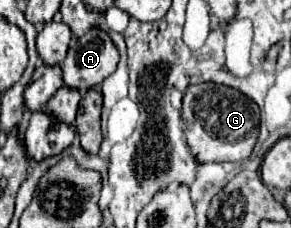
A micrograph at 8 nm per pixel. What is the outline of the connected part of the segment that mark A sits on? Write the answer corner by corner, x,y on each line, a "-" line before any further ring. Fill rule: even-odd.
92,29
80,39
72,39
68,57
60,63
64,87
78,89
80,93
98,87
116,71
118,59
118,51
108,33
100,29

